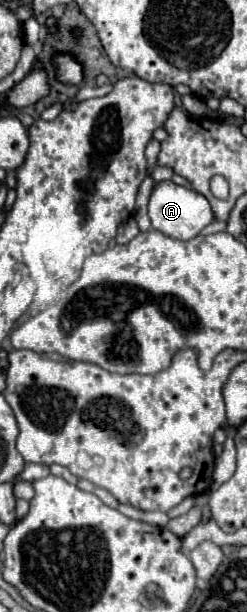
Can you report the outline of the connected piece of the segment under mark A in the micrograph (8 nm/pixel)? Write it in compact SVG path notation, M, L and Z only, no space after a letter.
M167 180L167 182L155 184L155 188L153 188L153 194L149 200L149 218L151 218L153 228L167 234L169 238L191 240L191 238L199 236L199 232L209 222L213 222L213 212L211 212L209 202L205 200L205 196L197 194L191 188L183 188L183 186L177 186Z

